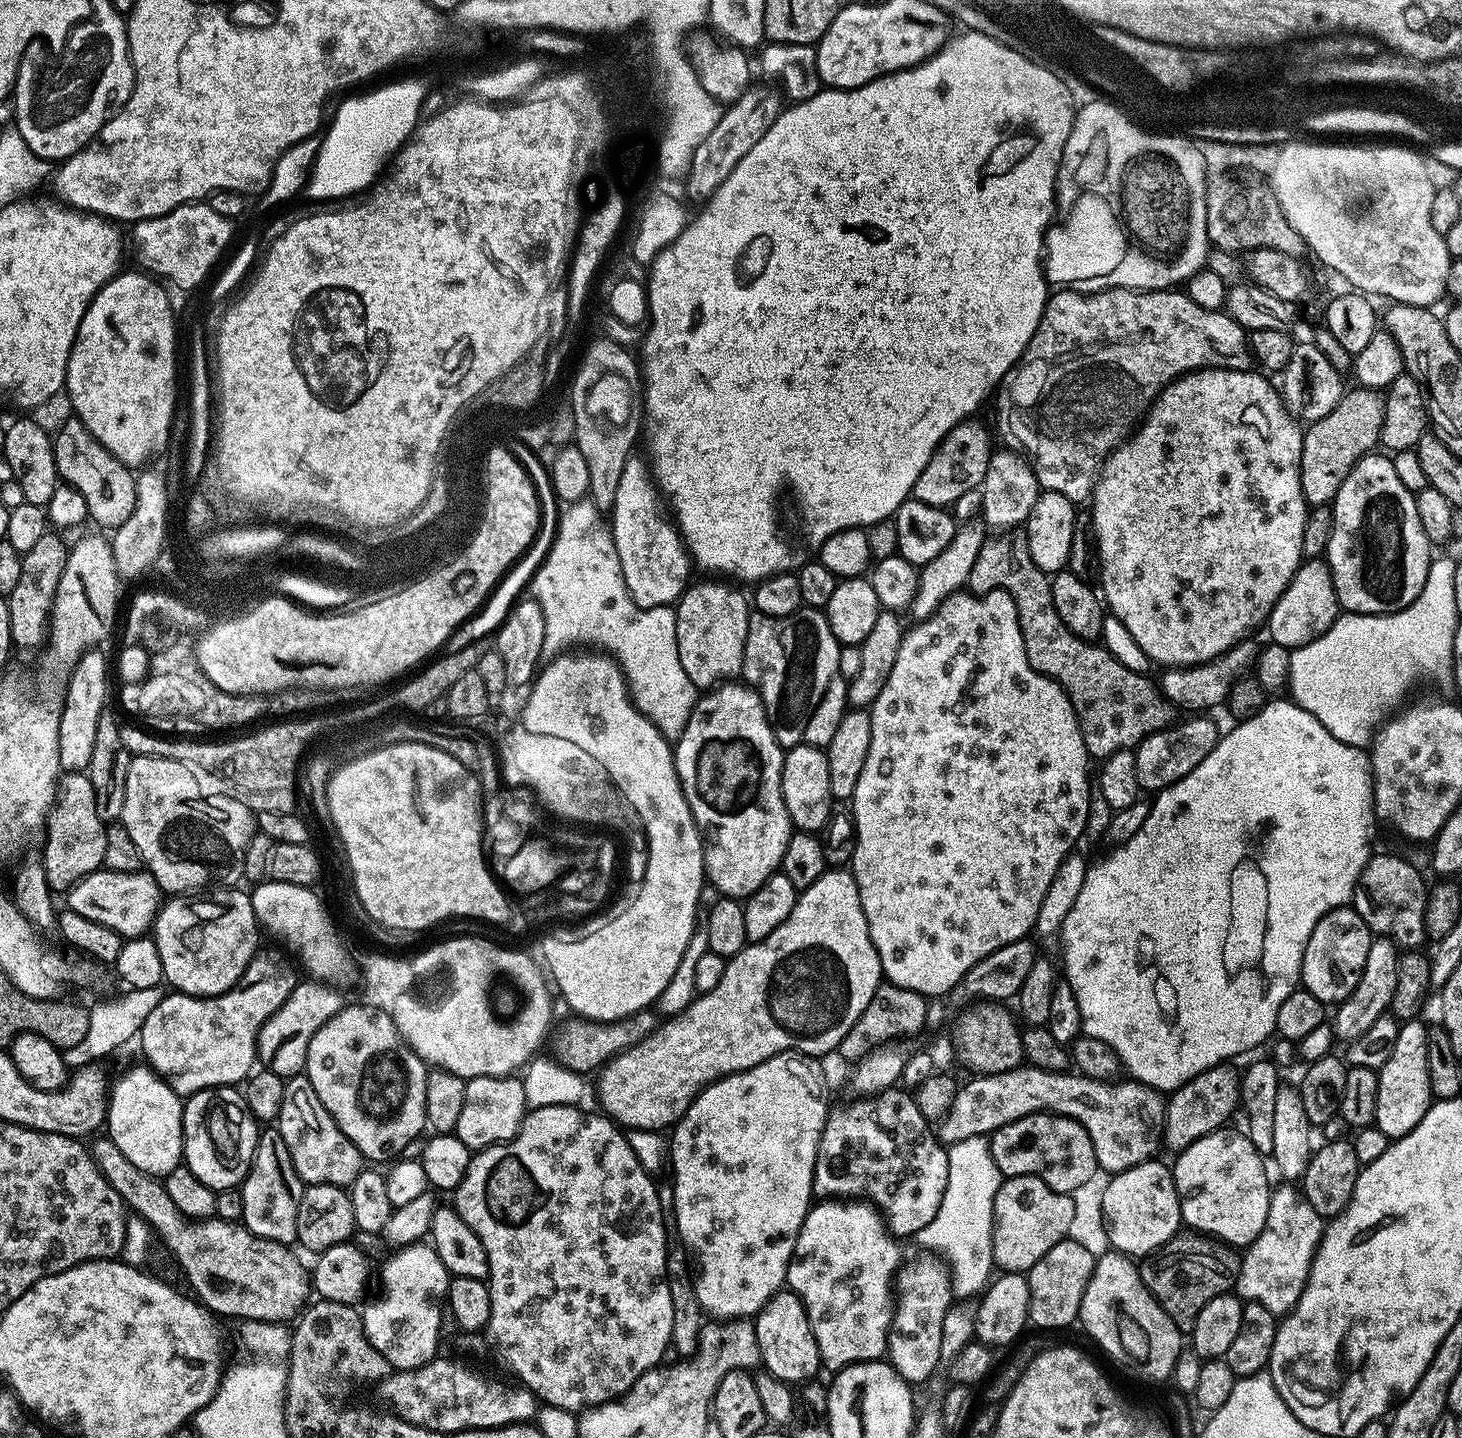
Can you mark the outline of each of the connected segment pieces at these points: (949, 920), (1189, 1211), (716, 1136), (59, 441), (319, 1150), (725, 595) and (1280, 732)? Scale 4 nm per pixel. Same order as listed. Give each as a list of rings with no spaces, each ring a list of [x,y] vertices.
[[[995,588],[992,592],[977,594],[967,590],[961,590],[953,593],[950,598],[938,606],[938,610],[927,620],[921,620],[913,623],[905,631],[902,638],[902,646],[898,646],[898,658],[894,662],[894,670],[890,670],[890,678],[886,678],[886,686],[882,686],[882,694],[872,703],[870,715],[872,717],[872,733],[870,734],[870,754],[866,754],[866,766],[862,766],[862,778],[858,778],[858,786],[854,790],[850,801],[850,815],[854,821],[854,835],[856,845],[852,851],[850,861],[850,871],[858,886],[858,894],[862,902],[862,910],[866,914],[866,926],[872,939],[874,950],[880,959],[880,971],[883,979],[890,984],[897,984],[906,990],[914,990],[919,996],[933,998],[932,996],[944,996],[953,991],[956,985],[967,976],[969,970],[982,958],[994,954],[1002,946],[1010,946],[1010,942],[1018,942],[1025,939],[1036,927],[1039,907],[1042,906],[1042,900],[1050,887],[1050,882],[1054,879],[1054,874],[1058,871],[1058,866],[1062,865],[1063,859],[1077,847],[1080,835],[1084,832],[1084,827],[1088,824],[1088,811],[1092,808],[1092,796],[1094,800],[1094,788],[1088,785],[1088,763],[1090,757],[1086,750],[1084,735],[1080,729],[1080,720],[1076,717],[1076,711],[1072,709],[1072,704],[1063,690],[1054,683],[1048,676],[1042,675],[1026,658],[1026,646],[1022,642],[1022,630],[1018,610],[1014,606],[1014,598],[1006,594],[1000,588]]]
[[[1225,1126],[1198,1138],[1177,1156],[1180,1157],[1177,1158],[1176,1164],[1171,1165],[1171,1169],[1176,1183],[1176,1192],[1180,1196],[1181,1221],[1189,1229],[1207,1234],[1228,1246],[1253,1244],[1266,1226],[1270,1195],[1268,1172],[1264,1169],[1265,1157],[1254,1146],[1254,1142],[1250,1142],[1250,1138],[1243,1131],[1235,1132],[1232,1126]]]
[[[783,1052],[778,1054],[774,1058],[766,1058],[766,1062],[762,1062],[758,1066],[754,1066],[750,1070],[745,1072],[731,1072],[729,1076],[724,1076],[720,1080],[716,1080],[709,1088],[703,1088],[699,1094],[692,1100],[691,1106],[686,1110],[686,1114],[682,1119],[676,1121],[674,1127],[671,1129],[670,1135],[670,1172],[672,1168],[672,1180],[673,1184],[670,1185],[670,1191],[674,1198],[674,1210],[677,1216],[677,1228],[680,1231],[680,1236],[684,1241],[685,1247],[690,1250],[694,1260],[700,1263],[700,1280],[695,1281],[696,1294],[698,1302],[700,1303],[703,1311],[710,1314],[713,1312],[713,1317],[716,1318],[752,1318],[755,1317],[757,1312],[761,1312],[764,1309],[764,1303],[771,1298],[776,1292],[781,1291],[785,1287],[788,1279],[788,1263],[792,1260],[794,1254],[794,1246],[798,1242],[798,1234],[802,1230],[802,1222],[806,1218],[810,1205],[814,1200],[814,1193],[812,1190],[812,1179],[816,1173],[816,1155],[818,1154],[818,1146],[820,1145],[820,1139],[822,1138],[822,1130],[824,1124],[828,1120],[828,1113],[830,1111],[830,1103],[828,1104],[828,1092],[824,1089],[824,1072],[820,1069],[821,1061],[819,1059],[805,1056],[803,1052]]]
[[[69,418],[60,428],[60,433],[55,433],[52,453],[56,459],[56,471],[59,479],[64,480],[71,491],[82,494],[84,499],[83,511],[92,515],[92,520],[96,524],[101,524],[107,530],[115,530],[122,526],[122,522],[126,522],[126,518],[130,518],[130,514],[134,514],[134,506],[136,505],[136,476],[133,469],[127,468],[122,462],[118,462],[118,458],[114,458],[114,454],[110,454],[110,450],[106,450],[106,446],[102,446],[102,442],[95,440],[84,428],[84,423],[75,418]]]
[[[303,1075],[291,1077],[285,1083],[278,1127],[282,1142],[286,1142],[286,1150],[290,1150],[294,1170],[305,1185],[351,1186],[354,1178],[358,1178],[358,1174],[365,1167],[366,1161],[358,1146],[354,1146],[354,1142],[350,1142],[350,1138],[342,1134],[338,1122],[334,1122],[326,1106],[322,1106],[318,1094],[314,1094],[314,1086]]]
[[[716,582],[689,585],[674,604],[678,658],[697,690],[711,690],[743,673],[750,600],[736,588]]]
[[[1284,698],[1273,699],[1276,700],[1273,704],[1272,701],[1265,703],[1258,714],[1239,721],[1229,732],[1225,731],[1214,750],[1210,750],[1186,778],[1155,793],[1149,817],[1141,829],[1124,843],[1117,843],[1113,852],[1097,864],[1089,863],[1082,890],[1058,931],[1058,939],[1064,943],[1062,976],[1070,990],[1074,990],[1074,998],[1078,998],[1083,1035],[1106,1042],[1131,1079],[1155,1088],[1161,1094],[1171,1094],[1198,1074],[1235,1061],[1235,1056],[1266,1043],[1268,1035],[1271,1037],[1275,1033],[1282,1002],[1286,1002],[1301,983],[1302,958],[1314,926],[1318,926],[1325,912],[1343,908],[1351,901],[1373,851],[1372,823],[1377,823],[1378,817],[1369,753],[1334,738],[1314,714],[1291,699],[1280,699]]]

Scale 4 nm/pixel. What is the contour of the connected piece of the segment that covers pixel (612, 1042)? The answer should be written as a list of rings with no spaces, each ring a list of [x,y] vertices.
[[[645,1010],[635,1012],[630,1018],[601,1022],[599,1020],[585,1020],[583,1018],[571,1018],[560,1029],[555,1029],[552,1040],[552,1052],[556,1063],[581,1074],[595,1073],[604,1067],[612,1057],[624,1052],[627,1048],[633,1048],[640,1040],[645,1040],[650,1033],[658,1027],[658,1016],[655,1011]]]

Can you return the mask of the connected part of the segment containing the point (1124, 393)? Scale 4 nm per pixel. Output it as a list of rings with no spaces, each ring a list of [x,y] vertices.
[[[1106,288],[1102,292],[1056,290],[1049,295],[1038,330],[1034,330],[1034,338],[1030,338],[1020,361],[999,389],[1000,416],[1008,423],[1009,434],[1031,457],[1030,463],[1043,491],[1057,492],[1073,502],[1087,501],[1100,479],[1105,460],[1143,421],[1164,385],[1171,384],[1186,372],[1201,368],[1233,368],[1246,372],[1253,364],[1246,329],[1234,322],[1227,312],[1194,302],[1187,291],[1135,288]]]

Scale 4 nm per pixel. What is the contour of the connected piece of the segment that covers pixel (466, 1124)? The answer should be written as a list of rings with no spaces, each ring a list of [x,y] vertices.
[[[515,1075],[476,1076],[466,1083],[466,1103],[462,1106],[454,1135],[469,1150],[489,1148],[491,1144],[504,1144],[516,1137],[516,1131],[524,1121],[527,1108],[523,1079]]]

